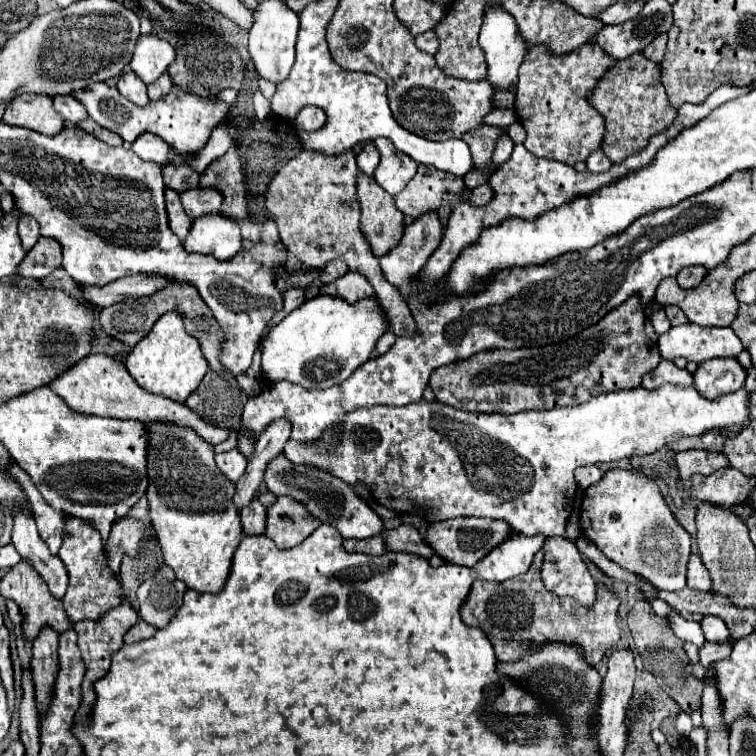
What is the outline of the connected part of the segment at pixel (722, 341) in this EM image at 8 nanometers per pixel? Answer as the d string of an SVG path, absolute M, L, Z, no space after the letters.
M682 324L670 328L658 340L664 360L678 356L688 362L702 362L718 356L738 356L744 348L740 338L730 327L702 327L697 324Z

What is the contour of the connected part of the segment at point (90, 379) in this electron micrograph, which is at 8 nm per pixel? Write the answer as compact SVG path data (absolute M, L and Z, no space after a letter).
M90 354L88 358L80 360L78 366L72 366L64 374L60 374L56 382L50 384L50 388L76 412L112 416L112 418L122 418L122 420L166 422L174 426L184 426L184 428L192 428L200 438L208 440L208 444L212 446L224 442L230 434L230 430L226 428L208 424L200 414L196 414L186 404L178 404L168 398L160 398L156 394L148 394L144 388L136 386L136 380L130 378L126 366L108 354Z

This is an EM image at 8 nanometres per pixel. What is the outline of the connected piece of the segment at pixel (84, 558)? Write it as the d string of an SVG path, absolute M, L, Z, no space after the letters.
M68 518L64 544L62 544L58 556L64 562L68 576L70 576L70 584L68 584L68 590L62 598L62 604L64 604L68 620L72 624L76 624L80 620L98 620L108 610L120 606L120 602L122 602L120 580L106 564L104 544L102 544L98 530L94 530L90 524L82 522L78 518Z

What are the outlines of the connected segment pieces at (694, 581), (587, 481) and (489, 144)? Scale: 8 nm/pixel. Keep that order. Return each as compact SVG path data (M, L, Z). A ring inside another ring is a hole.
M698 554L690 556L690 562L688 562L688 586L696 588L696 590L710 590L712 588L710 574Z
M582 466L576 470L576 482L582 490L596 484L600 478L602 478L602 472L598 470L598 466Z
M478 126L476 130L468 130L468 134L462 136L462 140L470 146L474 166L490 164L490 158L492 158L492 152L494 152L494 146L500 134L502 134L500 128Z

